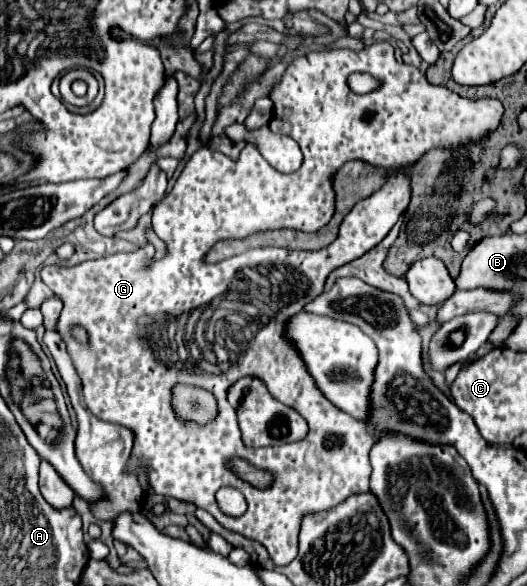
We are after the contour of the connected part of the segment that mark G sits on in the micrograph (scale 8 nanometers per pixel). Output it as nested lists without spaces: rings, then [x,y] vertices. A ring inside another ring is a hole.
[[[374,42],[366,46],[362,52],[336,48],[336,50],[320,50],[298,56],[290,62],[280,82],[274,84],[268,96],[274,102],[274,116],[268,124],[270,130],[292,137],[298,142],[304,154],[304,162],[296,172],[292,174],[278,172],[262,158],[258,148],[252,144],[244,146],[238,162],[230,160],[228,156],[216,150],[206,150],[206,148],[198,150],[184,166],[174,188],[154,206],[152,212],[153,230],[162,235],[160,238],[164,238],[166,244],[166,254],[162,260],[146,268],[144,262],[154,256],[154,248],[144,246],[134,252],[112,254],[80,262],[76,266],[62,266],[62,264],[44,266],[40,276],[44,284],[64,300],[64,308],[56,322],[56,332],[64,338],[66,350],[82,380],[86,406],[96,418],[114,424],[124,424],[134,432],[132,460],[150,466],[148,484],[152,486],[152,490],[160,496],[166,498],[172,496],[180,502],[190,502],[196,508],[204,508],[226,530],[238,532],[244,538],[260,542],[268,550],[272,562],[276,566],[284,566],[290,564],[298,554],[298,532],[304,516],[312,512],[326,512],[354,494],[368,492],[368,482],[372,474],[368,452],[374,444],[364,422],[336,408],[320,392],[314,378],[308,374],[304,360],[296,352],[296,346],[292,346],[292,340],[284,334],[284,326],[288,318],[296,316],[300,310],[304,310],[308,302],[312,302],[322,294],[324,282],[334,268],[360,258],[390,232],[390,228],[396,224],[396,220],[410,202],[410,174],[404,172],[408,166],[418,162],[422,154],[426,154],[430,148],[440,148],[440,146],[452,148],[452,146],[478,142],[478,138],[482,140],[490,130],[496,130],[504,108],[500,100],[494,98],[482,98],[474,102],[450,92],[444,86],[430,84],[418,68],[398,62],[394,58],[394,48],[388,42]],[[352,72],[368,72],[374,78],[380,78],[380,88],[376,92],[362,96],[354,94],[346,84],[346,78]],[[368,110],[374,112],[374,118],[370,122],[364,122],[362,116]],[[348,160],[368,162],[376,168],[384,168],[388,174],[384,186],[378,188],[372,196],[360,200],[352,208],[352,216],[346,216],[342,220],[338,238],[330,246],[316,252],[286,250],[286,248],[254,248],[234,258],[222,260],[218,264],[204,264],[202,258],[218,240],[244,238],[248,234],[268,228],[294,228],[302,232],[316,232],[322,226],[326,226],[334,214],[332,174]],[[192,312],[194,312],[194,328],[198,318],[208,312],[208,322],[212,322],[212,330],[210,332],[206,332],[206,328],[204,332],[200,332],[198,328],[194,330],[190,318]],[[72,326],[82,326],[86,330],[88,334],[86,344],[74,340]],[[244,376],[254,376],[264,380],[268,390],[282,404],[294,408],[310,424],[308,436],[300,442],[268,446],[262,450],[244,446],[238,422],[226,400],[232,382]],[[176,382],[196,384],[214,392],[220,406],[216,420],[212,420],[206,426],[196,426],[194,422],[188,424],[178,422],[170,406],[172,386]],[[234,456],[244,458],[258,468],[272,470],[272,474],[276,476],[272,488],[256,490],[254,486],[232,474],[226,468],[226,460]],[[222,486],[236,486],[244,494],[248,502],[248,512],[244,516],[230,518],[226,514],[218,514],[214,494]]]

